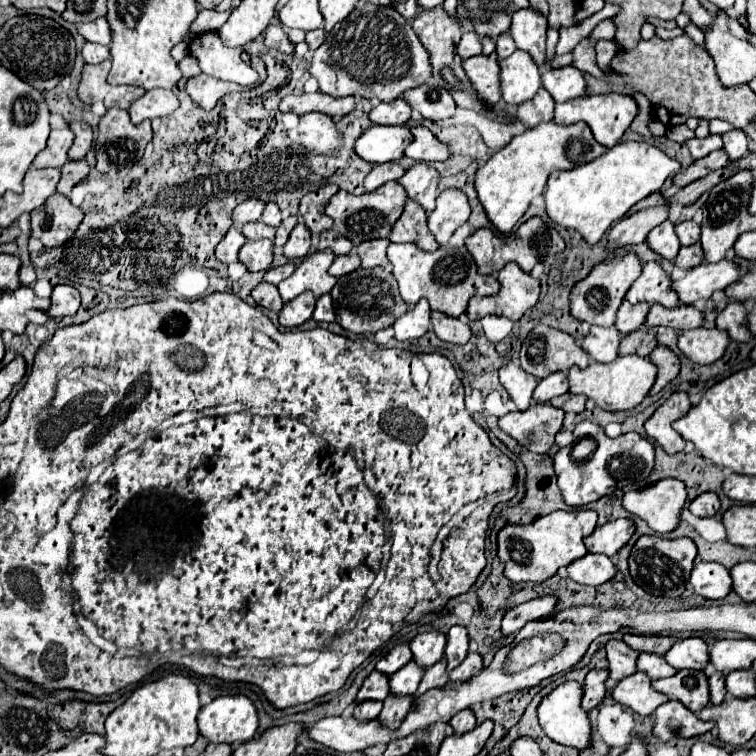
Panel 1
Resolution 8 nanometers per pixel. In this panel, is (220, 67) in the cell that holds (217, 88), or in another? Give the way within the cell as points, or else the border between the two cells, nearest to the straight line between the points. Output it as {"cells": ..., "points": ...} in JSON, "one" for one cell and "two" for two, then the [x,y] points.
{"cells":"two","points":[[203,73],[213,76],[215,79],[218,80],[240,84],[240,86],[246,88]]}

